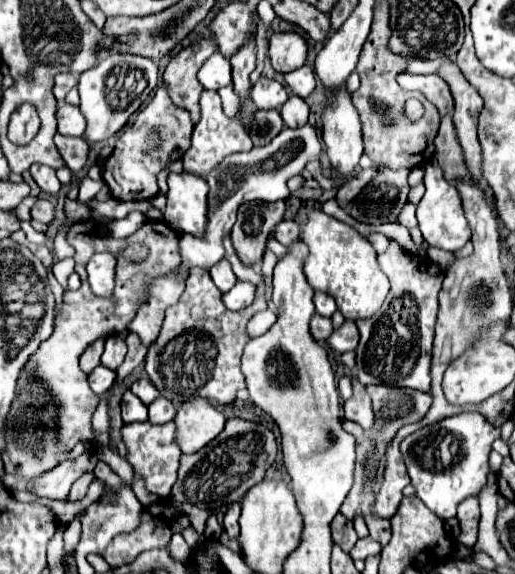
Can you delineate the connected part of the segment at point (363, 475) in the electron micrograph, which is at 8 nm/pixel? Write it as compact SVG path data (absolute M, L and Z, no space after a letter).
M368 385L368 395L372 399L372 407L376 413L376 425L366 431L360 425L352 423L352 421L342 421L342 427L352 433L356 437L356 473L354 473L354 485L348 493L348 497L344 499L340 513L346 519L354 519L358 513L366 515L366 525L370 529L370 537L376 539L382 547L390 541L390 520L372 519L370 509L373 509L375 496L378 494L382 483L382 471L384 471L384 451L388 441L396 435L396 431L406 425L406 423L414 423L420 421L430 405L432 405L432 395L430 393L422 393L422 391L414 391L414 389L400 389L400 387L382 387L382 385Z

